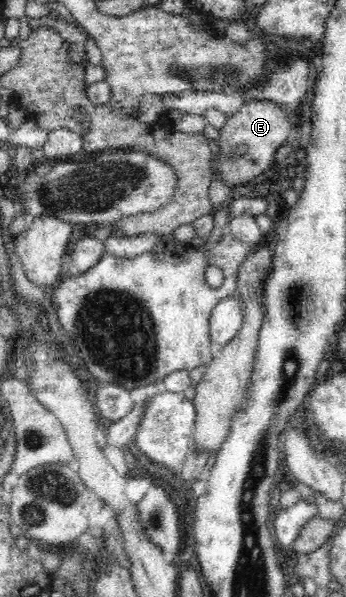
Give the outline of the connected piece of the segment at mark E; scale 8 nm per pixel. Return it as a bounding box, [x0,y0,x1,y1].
[209,101,295,188]

